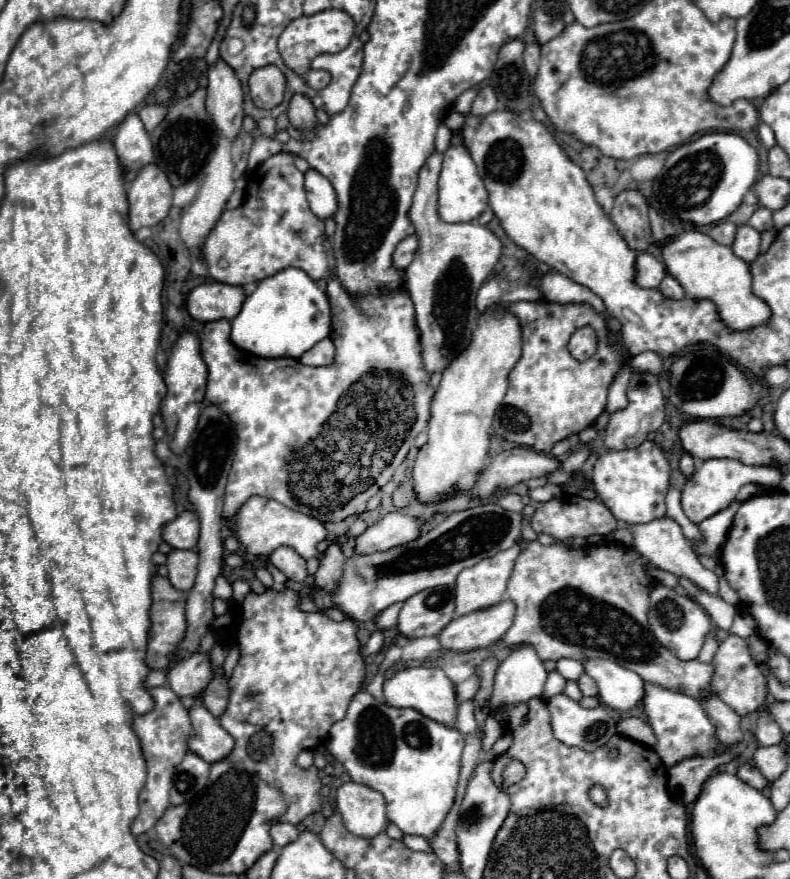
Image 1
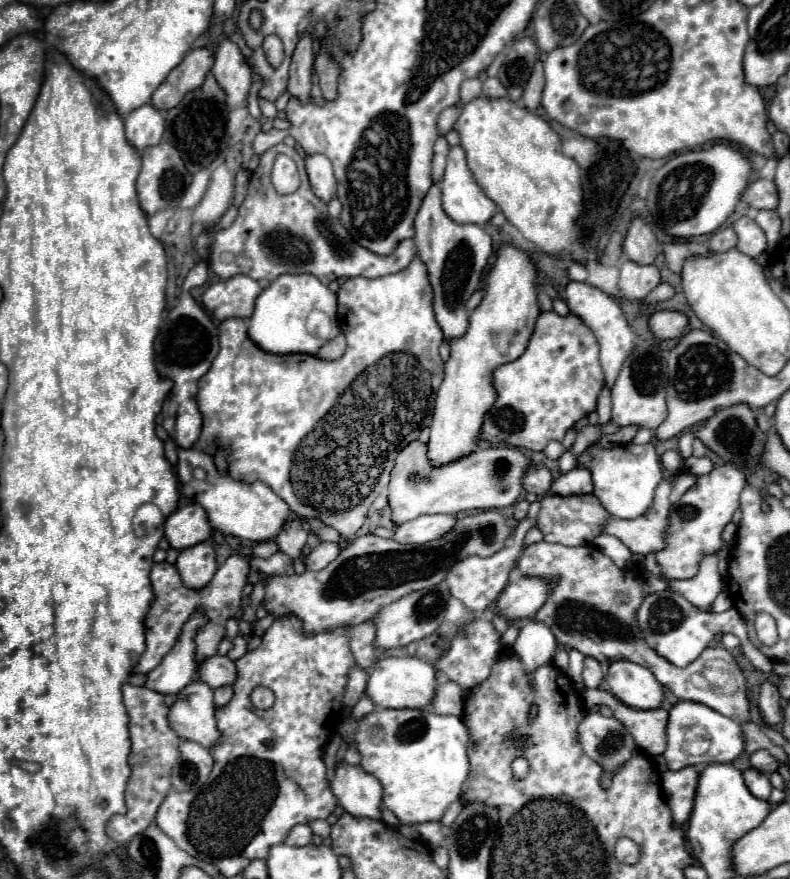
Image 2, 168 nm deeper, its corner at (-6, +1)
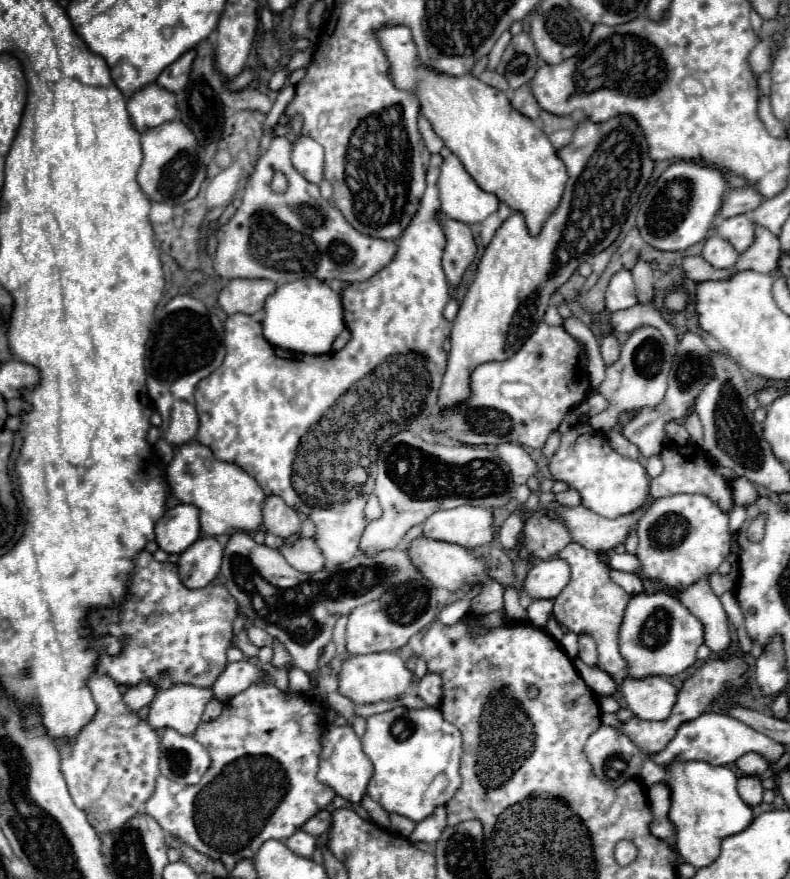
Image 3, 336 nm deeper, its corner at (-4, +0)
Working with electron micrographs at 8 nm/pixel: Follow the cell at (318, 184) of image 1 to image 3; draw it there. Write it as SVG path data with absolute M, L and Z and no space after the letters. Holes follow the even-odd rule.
M300 135L292 143L292 165L310 183L320 183L324 177L324 149L312 137Z

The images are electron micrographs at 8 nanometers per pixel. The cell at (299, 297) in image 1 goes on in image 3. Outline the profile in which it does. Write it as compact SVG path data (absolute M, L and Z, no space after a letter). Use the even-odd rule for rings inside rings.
M306 277L302 281L292 281L280 285L276 293L266 299L262 329L266 341L278 345L280 349L304 353L304 355L324 355L332 351L334 339L344 329L342 301L336 291L332 291L324 281L316 277Z

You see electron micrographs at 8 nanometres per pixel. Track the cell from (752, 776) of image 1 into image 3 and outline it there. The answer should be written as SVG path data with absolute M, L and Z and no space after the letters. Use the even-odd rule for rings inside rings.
M740 777L738 779L738 795L742 797L742 801L750 807L760 805L762 803L762 785L758 777Z

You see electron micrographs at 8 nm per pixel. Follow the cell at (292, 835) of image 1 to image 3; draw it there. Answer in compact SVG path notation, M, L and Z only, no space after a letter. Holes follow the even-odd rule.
M298 829L298 831L296 831L292 837L288 837L284 843L286 843L286 847L288 847L290 851L294 851L296 855L306 857L306 859L312 857L314 847L316 847L316 839L314 839L312 835L308 835L306 831L302 831L302 829Z

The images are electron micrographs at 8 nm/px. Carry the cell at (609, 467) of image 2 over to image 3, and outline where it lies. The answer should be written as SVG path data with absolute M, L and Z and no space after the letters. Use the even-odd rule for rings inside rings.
M578 423L562 433L560 447L550 459L548 469L554 481L568 483L568 487L580 493L582 505L602 517L614 519L628 515L648 501L650 477L646 477L646 469L640 461L618 455L606 441L602 441L602 433L592 433L590 423Z

